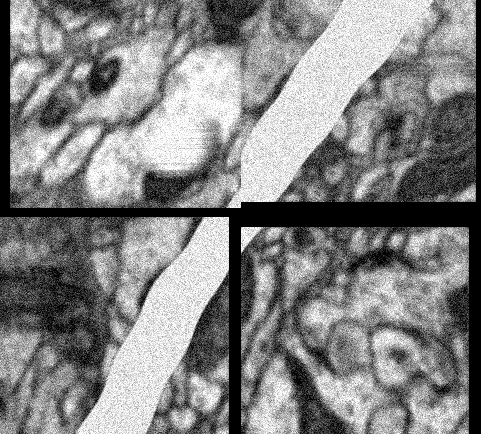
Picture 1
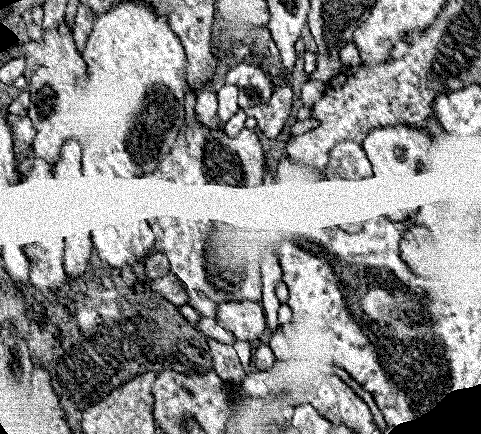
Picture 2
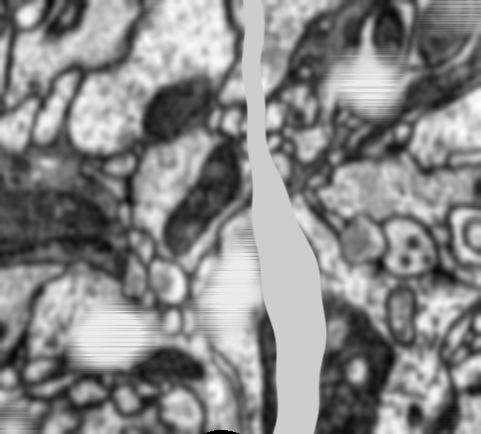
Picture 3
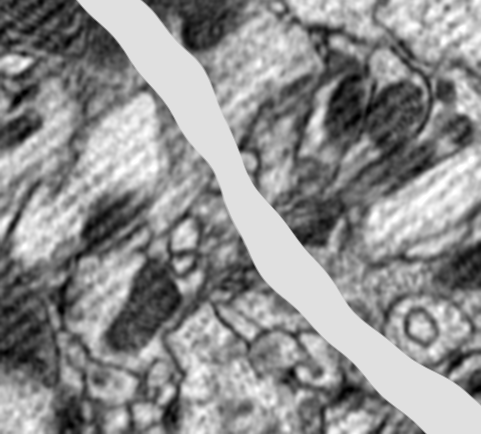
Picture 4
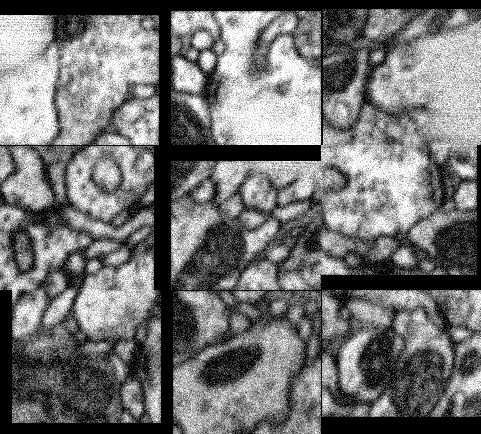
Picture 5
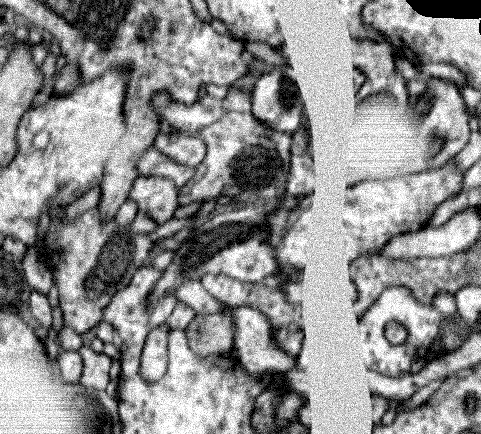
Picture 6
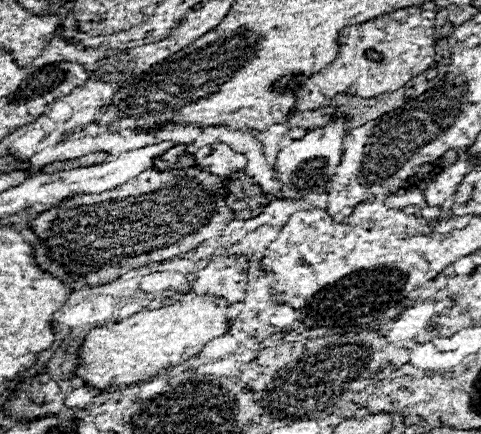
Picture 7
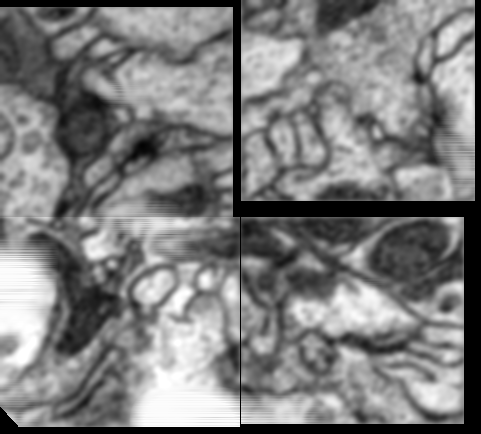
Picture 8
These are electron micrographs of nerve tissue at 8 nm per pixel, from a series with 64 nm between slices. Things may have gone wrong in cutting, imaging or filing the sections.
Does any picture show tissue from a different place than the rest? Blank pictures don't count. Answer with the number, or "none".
7

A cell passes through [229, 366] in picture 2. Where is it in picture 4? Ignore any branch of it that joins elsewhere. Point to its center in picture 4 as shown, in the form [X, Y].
[72, 386]

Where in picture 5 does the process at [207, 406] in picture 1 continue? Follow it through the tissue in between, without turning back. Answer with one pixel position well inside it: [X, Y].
[464, 160]

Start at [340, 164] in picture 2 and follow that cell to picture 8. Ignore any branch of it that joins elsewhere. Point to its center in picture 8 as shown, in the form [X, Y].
[205, 315]

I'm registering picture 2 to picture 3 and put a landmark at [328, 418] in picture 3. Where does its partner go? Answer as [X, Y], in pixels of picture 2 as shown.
[409, 370]

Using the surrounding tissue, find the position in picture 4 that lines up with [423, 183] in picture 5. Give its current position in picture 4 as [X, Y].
[56, 416]

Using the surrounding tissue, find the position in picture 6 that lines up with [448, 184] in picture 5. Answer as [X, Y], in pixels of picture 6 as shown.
[54, 363]

